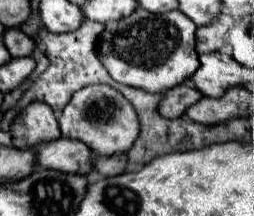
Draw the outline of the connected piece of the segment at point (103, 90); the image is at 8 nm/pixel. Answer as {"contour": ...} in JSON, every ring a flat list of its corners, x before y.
{"contour":[[91,85,79,89,59,117,59,127,63,137,79,139,95,155,115,155,131,149,139,135,139,117,131,103,111,85]]}

